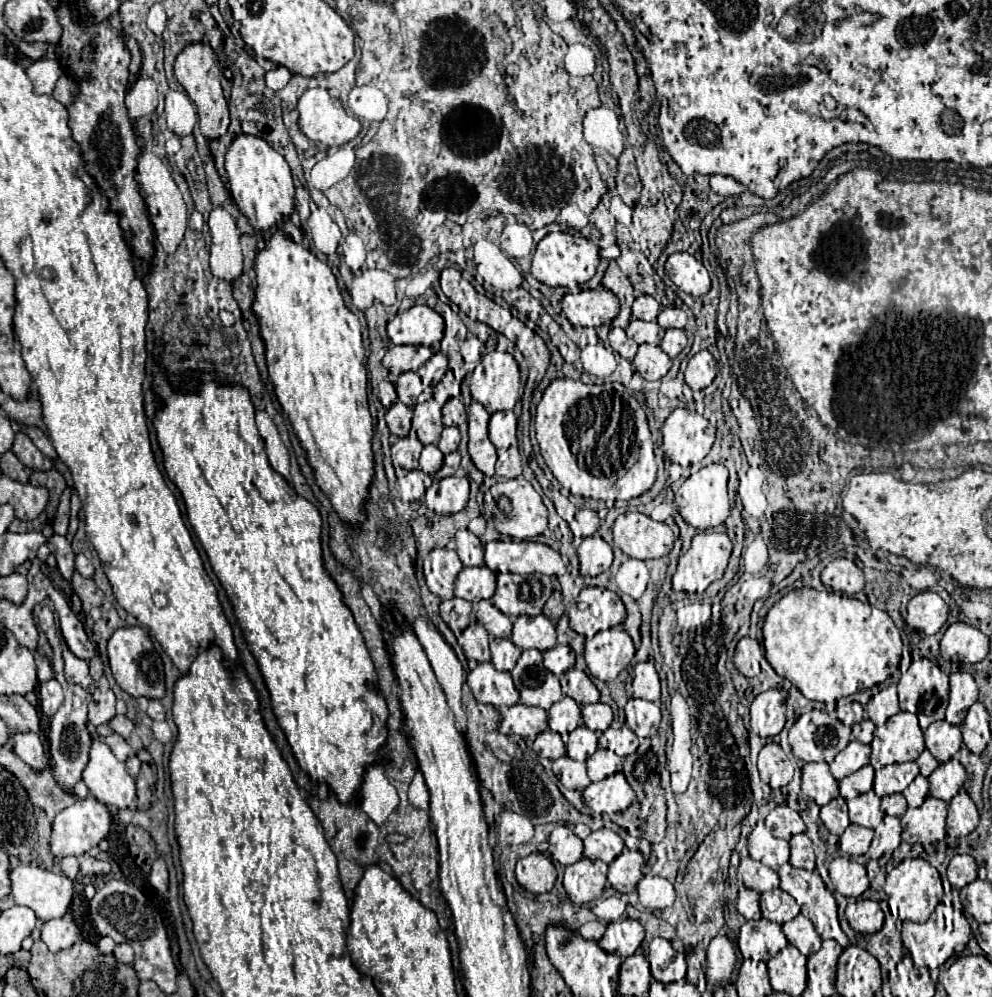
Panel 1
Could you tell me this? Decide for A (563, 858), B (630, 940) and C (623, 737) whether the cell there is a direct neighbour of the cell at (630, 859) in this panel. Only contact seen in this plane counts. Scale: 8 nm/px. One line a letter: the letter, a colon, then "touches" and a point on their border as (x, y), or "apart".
A: apart
B: apart
C: apart

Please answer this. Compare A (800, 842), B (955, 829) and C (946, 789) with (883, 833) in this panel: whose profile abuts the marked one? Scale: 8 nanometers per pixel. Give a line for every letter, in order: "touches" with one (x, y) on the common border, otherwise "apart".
A: apart
B: apart
C: apart

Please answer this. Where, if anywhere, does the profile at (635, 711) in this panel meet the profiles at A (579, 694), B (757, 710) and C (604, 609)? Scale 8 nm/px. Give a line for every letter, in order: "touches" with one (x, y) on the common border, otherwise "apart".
A: apart
B: apart
C: apart

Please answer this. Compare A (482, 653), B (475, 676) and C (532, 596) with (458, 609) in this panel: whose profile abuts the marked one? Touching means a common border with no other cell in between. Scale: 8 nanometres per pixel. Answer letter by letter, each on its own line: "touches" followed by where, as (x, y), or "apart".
A: touches (465, 627)
B: apart
C: apart

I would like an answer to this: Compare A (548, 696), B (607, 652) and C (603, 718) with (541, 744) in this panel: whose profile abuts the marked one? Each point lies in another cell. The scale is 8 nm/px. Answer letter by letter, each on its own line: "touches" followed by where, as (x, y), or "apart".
A: apart
B: apart
C: apart

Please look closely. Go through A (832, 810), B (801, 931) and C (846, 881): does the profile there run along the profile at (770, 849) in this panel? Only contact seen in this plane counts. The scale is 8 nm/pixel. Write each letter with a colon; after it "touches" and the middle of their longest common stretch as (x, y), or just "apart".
A: apart
B: apart
C: apart

